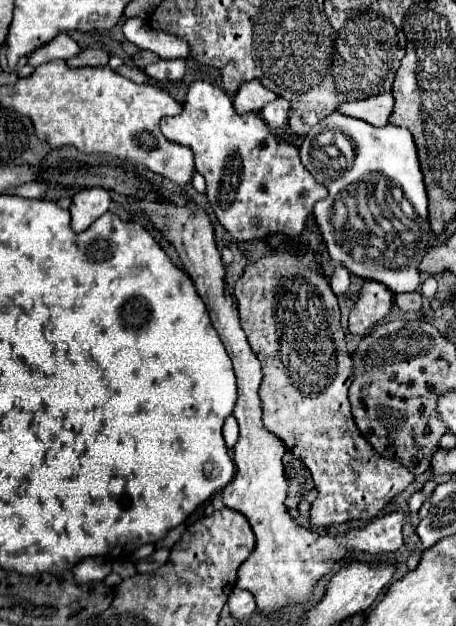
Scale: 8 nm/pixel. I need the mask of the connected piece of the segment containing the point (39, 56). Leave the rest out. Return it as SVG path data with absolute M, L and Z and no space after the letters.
M63 33L51 39L51 43L45 43L45 47L39 47L31 55L27 55L27 63L31 67L37 67L41 63L49 63L55 59L69 59L75 53L79 53L79 45L67 33Z

